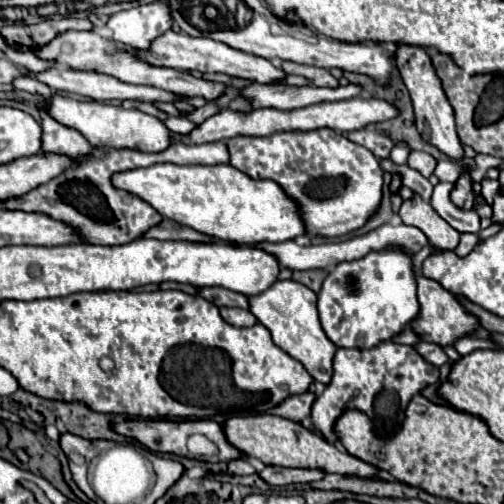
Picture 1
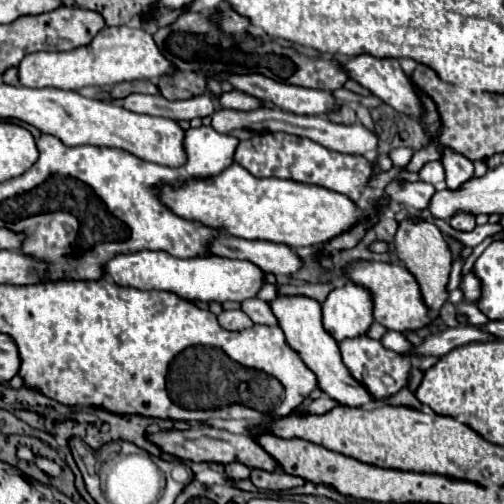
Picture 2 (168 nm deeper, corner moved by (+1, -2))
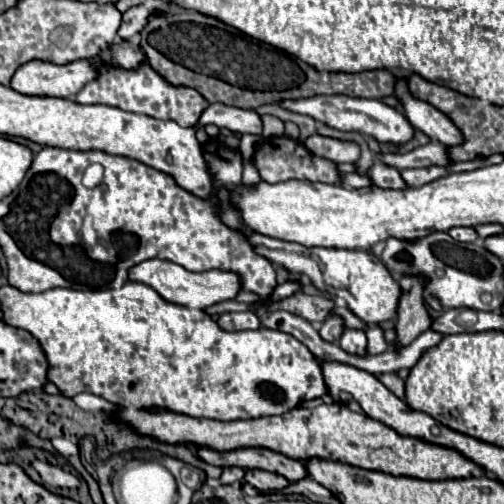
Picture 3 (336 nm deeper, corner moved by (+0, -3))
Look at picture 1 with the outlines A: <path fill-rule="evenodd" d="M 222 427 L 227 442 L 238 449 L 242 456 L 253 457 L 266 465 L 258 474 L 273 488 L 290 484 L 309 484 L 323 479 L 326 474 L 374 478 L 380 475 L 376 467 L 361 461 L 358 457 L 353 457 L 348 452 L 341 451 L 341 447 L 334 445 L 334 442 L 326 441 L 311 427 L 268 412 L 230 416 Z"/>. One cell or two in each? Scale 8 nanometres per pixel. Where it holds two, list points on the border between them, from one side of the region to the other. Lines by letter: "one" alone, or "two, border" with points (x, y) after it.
A: two, border (266, 466), (320, 468), (326, 473)

